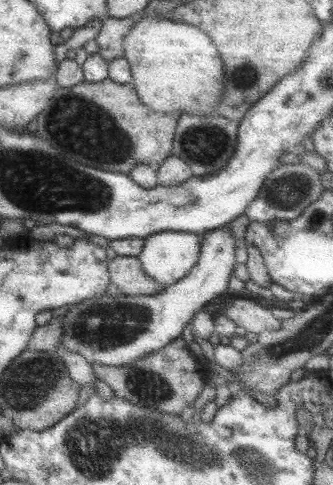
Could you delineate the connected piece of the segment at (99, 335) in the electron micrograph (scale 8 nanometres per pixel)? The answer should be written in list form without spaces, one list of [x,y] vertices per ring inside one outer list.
[[[221,227],[204,233],[202,253],[198,265],[181,281],[174,285],[167,285],[159,294],[147,296],[119,295],[118,297],[102,296],[90,298],[71,306],[63,321],[65,334],[61,340],[66,349],[85,356],[92,364],[103,366],[125,366],[145,358],[155,351],[161,350],[177,340],[185,330],[185,324],[192,322],[198,312],[209,303],[213,303],[223,296],[229,289],[229,280],[235,272],[238,262],[239,240],[235,239],[228,227]]]

